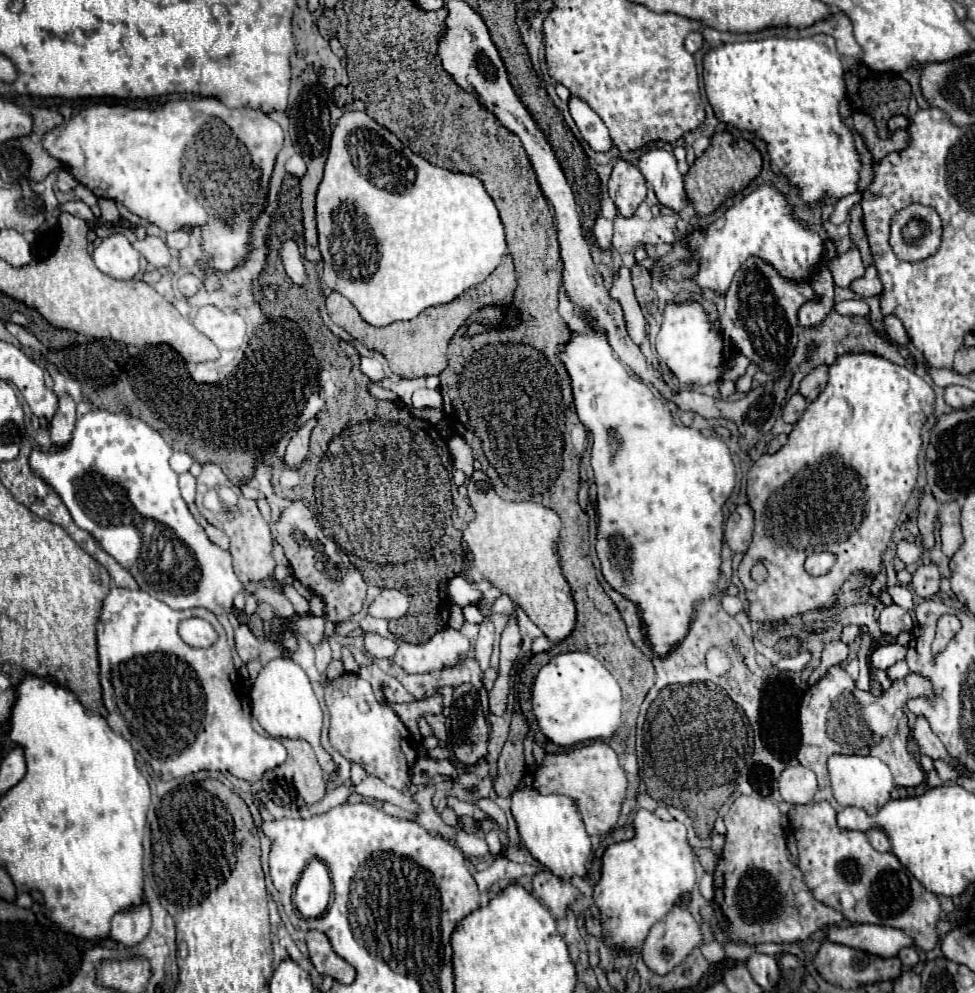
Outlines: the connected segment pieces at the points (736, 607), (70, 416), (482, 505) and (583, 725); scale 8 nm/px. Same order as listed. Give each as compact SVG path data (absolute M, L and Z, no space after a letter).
M721 595L721 605L729 615L737 615L739 611L743 611L743 603L739 597L731 597L731 595Z
M59 395L55 417L49 421L53 445L67 445L75 427L75 401L69 395Z
M481 471L473 473L467 491L471 507L475 509L475 519L463 531L469 551L467 577L471 581L491 581L529 615L551 643L563 641L575 627L575 601L557 555L561 531L559 515L553 509L531 501L503 501Z
M569 651L553 657L535 677L533 713L539 729L561 747L595 739L611 739L621 723L621 687L617 679L585 652Z

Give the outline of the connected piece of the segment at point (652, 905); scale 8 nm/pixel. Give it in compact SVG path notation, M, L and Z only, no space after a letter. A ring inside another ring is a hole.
M639 809L633 821L635 821L635 837L623 843L613 843L603 853L601 879L593 887L593 901L599 909L601 921L597 921L595 917L585 917L587 933L597 939L603 939L607 947L617 949L617 955L639 953L649 929L655 923L663 921L663 917L673 909L673 905L681 899L681 895L691 891L695 885L693 851L687 841L685 825L679 821L663 821L647 809Z

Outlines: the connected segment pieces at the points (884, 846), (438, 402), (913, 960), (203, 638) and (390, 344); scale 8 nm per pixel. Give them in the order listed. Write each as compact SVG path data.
M869 829L865 835L867 835L869 843L871 843L877 851L889 851L889 849L891 849L891 843L889 843L889 839L887 839L887 835L885 835L883 831L879 831L879 829Z
M417 389L411 397L411 405L415 409L425 409L425 407L431 407L431 409L441 409L443 407L443 397L439 391L431 391L431 389Z
M905 947L899 951L899 959L905 967L915 967L919 963L919 953L915 947Z
M197 617L181 621L179 635L191 647L211 647L217 641L215 629L207 621L197 619Z
M505 255L501 265L481 285L467 289L467 293L463 293L461 297L451 301L451 305L439 305L439 307L425 309L419 317L415 317L411 321L397 321L387 327L367 325L367 321L363 321L361 315L357 313L357 309L337 291L333 291L327 297L325 305L327 305L327 313L333 319L333 323L343 327L347 333L351 333L367 349L381 353L387 359L393 373L397 373L399 377L405 377L405 379L415 379L415 377L439 375L447 365L445 351L447 351L447 343L453 337L453 333L467 321L467 317L471 313L475 313L477 309L481 309L485 305L493 305L493 303L509 305L513 301L515 285L517 285L517 281L515 281L515 271L513 271L513 259L509 255Z

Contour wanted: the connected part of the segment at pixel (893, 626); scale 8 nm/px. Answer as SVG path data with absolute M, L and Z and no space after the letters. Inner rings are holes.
M899 605L885 607L881 611L881 617L879 617L879 629L881 629L881 633L893 635L893 637L897 637L903 631L911 631L913 629L911 613L901 609Z

